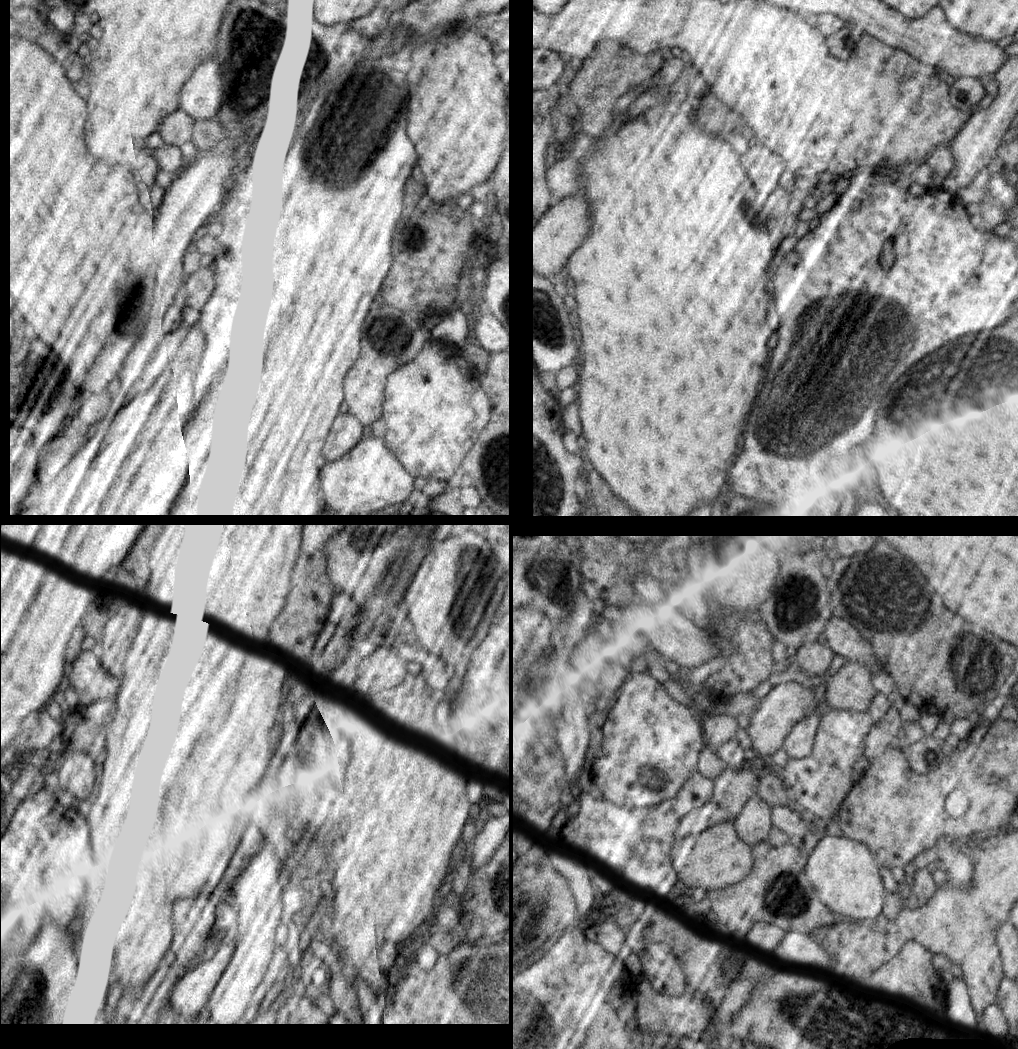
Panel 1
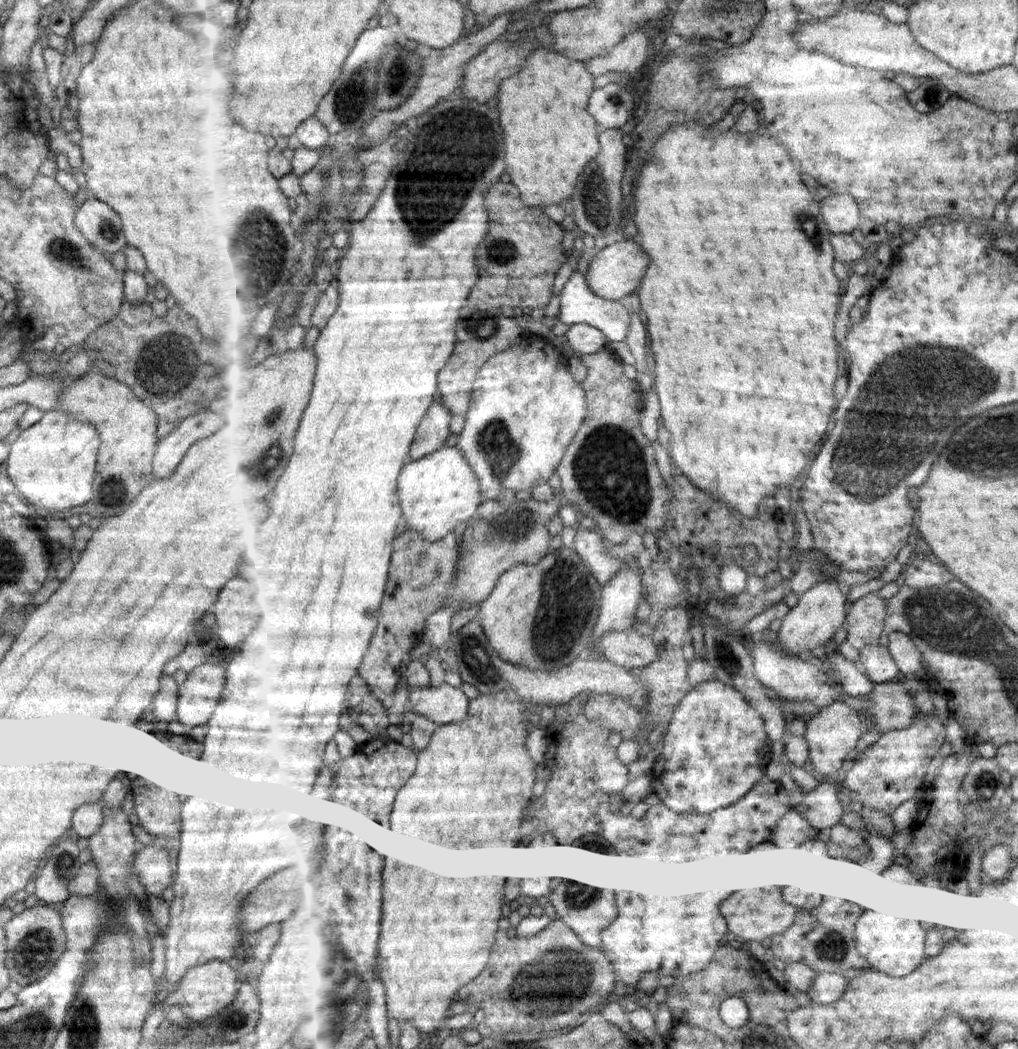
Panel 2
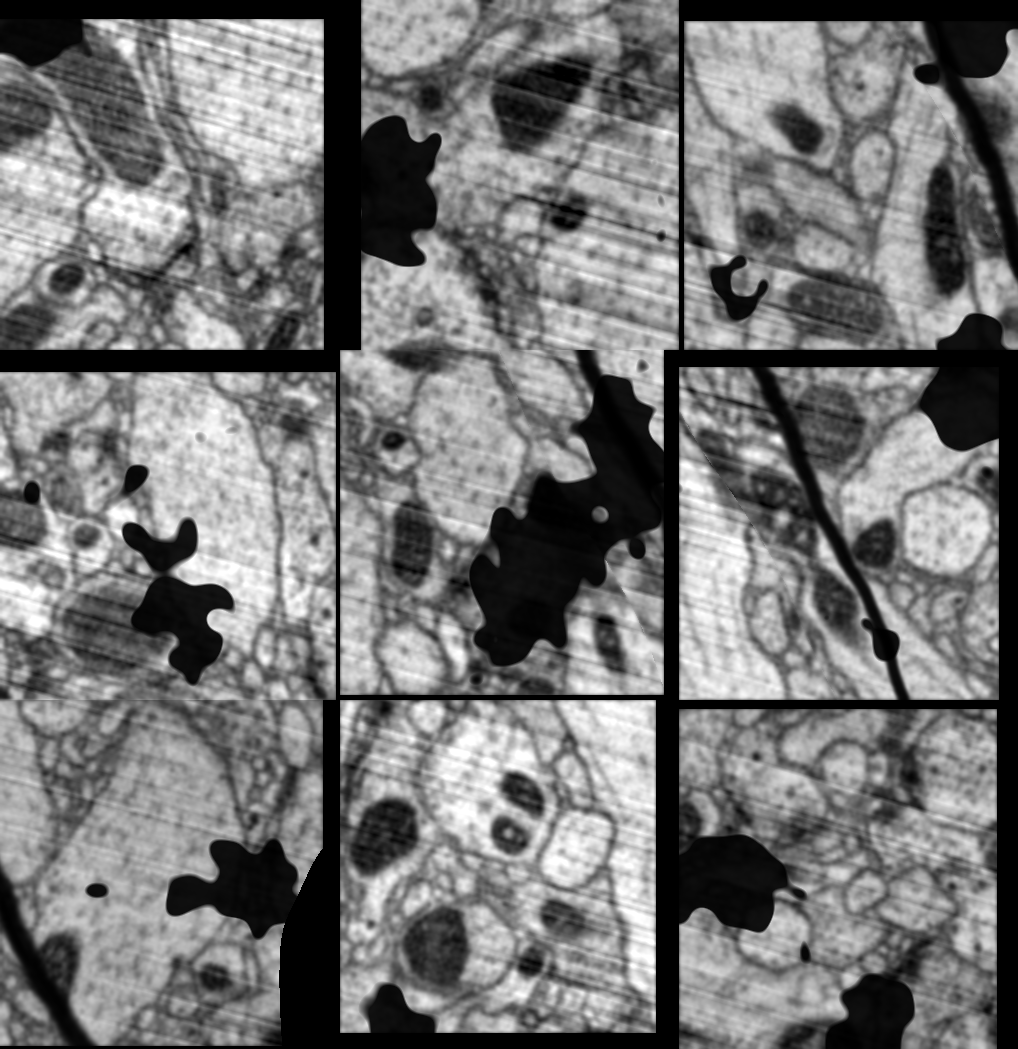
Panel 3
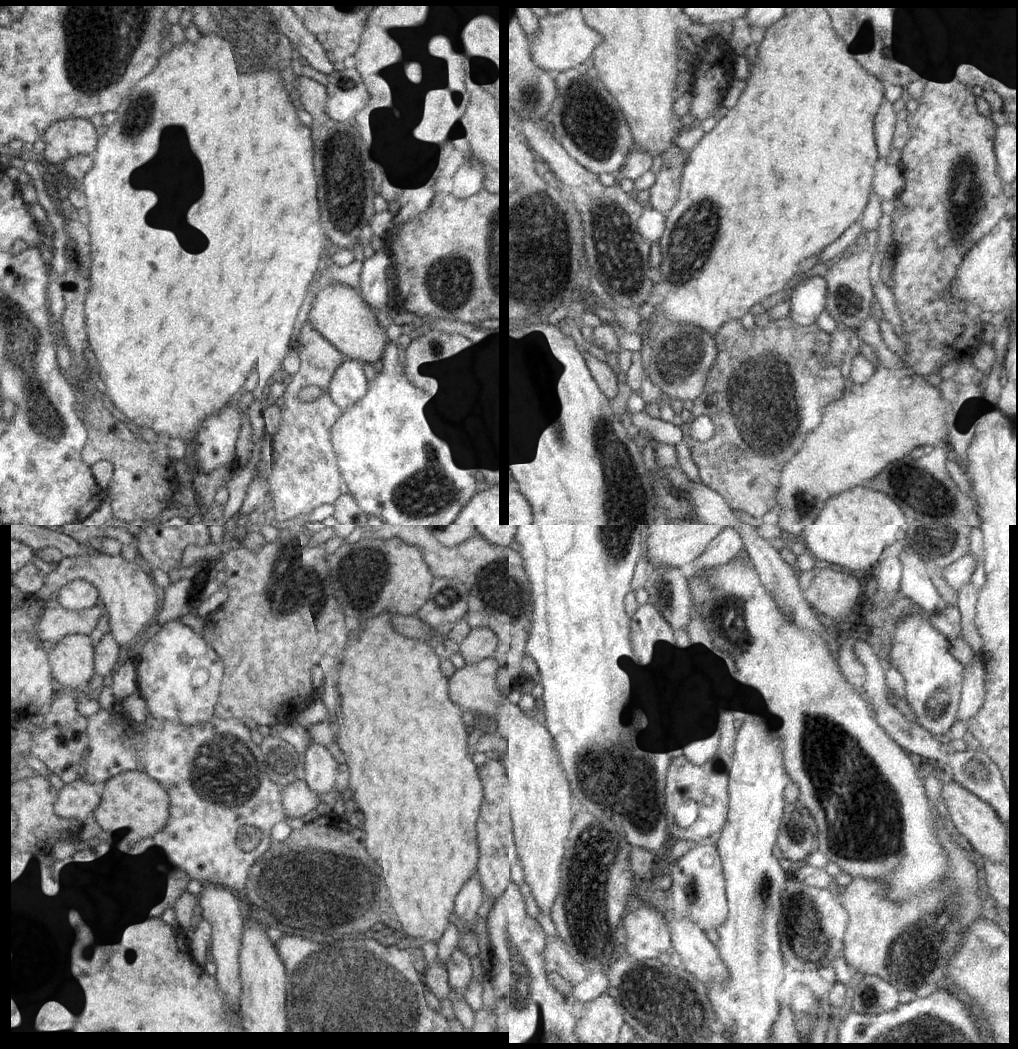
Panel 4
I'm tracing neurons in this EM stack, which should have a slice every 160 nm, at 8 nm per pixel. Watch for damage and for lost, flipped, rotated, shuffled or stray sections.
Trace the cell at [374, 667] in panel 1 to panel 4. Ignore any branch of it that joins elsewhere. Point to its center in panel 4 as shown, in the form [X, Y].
[532, 784]

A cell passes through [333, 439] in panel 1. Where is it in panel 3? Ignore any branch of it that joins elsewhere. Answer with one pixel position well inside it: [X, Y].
[567, 770]

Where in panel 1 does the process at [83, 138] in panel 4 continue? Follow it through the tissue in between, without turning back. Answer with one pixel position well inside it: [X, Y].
[766, 167]

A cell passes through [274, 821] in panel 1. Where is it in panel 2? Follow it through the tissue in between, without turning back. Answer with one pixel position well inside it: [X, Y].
[275, 902]

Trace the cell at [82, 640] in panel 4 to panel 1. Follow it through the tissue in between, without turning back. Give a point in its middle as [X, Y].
[786, 705]

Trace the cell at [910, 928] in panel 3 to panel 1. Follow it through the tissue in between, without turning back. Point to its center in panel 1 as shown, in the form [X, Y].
[715, 859]

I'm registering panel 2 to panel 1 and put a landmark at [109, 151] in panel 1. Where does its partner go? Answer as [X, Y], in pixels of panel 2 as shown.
[239, 124]

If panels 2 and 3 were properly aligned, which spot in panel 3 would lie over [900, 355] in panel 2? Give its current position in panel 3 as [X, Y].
[96, 25]

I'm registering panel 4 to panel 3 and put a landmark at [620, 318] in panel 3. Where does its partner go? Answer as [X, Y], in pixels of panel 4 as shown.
[165, 254]

